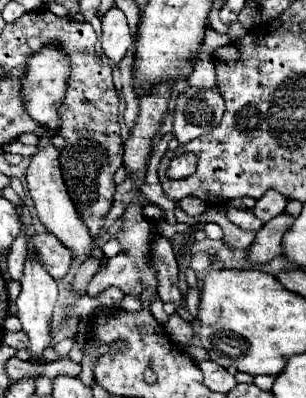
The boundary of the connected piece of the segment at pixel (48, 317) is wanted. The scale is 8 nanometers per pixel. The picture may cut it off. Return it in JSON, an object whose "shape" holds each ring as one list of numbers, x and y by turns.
{"shape":[[26,256,20,284,22,284,22,292,16,300,16,306,18,306,18,318,24,326,24,332,30,336,28,350,32,354,42,354,44,348,50,346,50,332,46,330,46,326,50,326,50,322,52,322,54,304,58,298,58,286,56,286,56,280,46,272,46,268,42,266,42,262,36,256]]}

